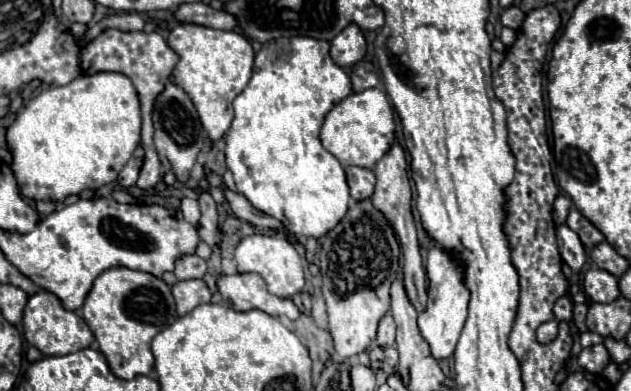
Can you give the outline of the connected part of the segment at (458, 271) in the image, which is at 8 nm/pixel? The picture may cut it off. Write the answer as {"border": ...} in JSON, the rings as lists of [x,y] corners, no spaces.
{"border":[[[434,246],[426,258],[426,276],[428,276],[428,304],[426,310],[418,314],[418,328],[422,338],[430,346],[430,354],[436,360],[450,358],[458,342],[458,334],[466,322],[470,292],[462,286],[462,268],[446,254],[440,246]]]}

